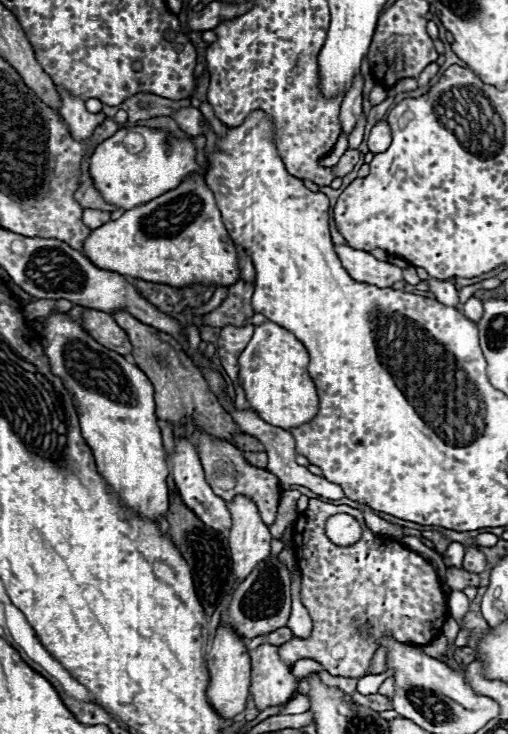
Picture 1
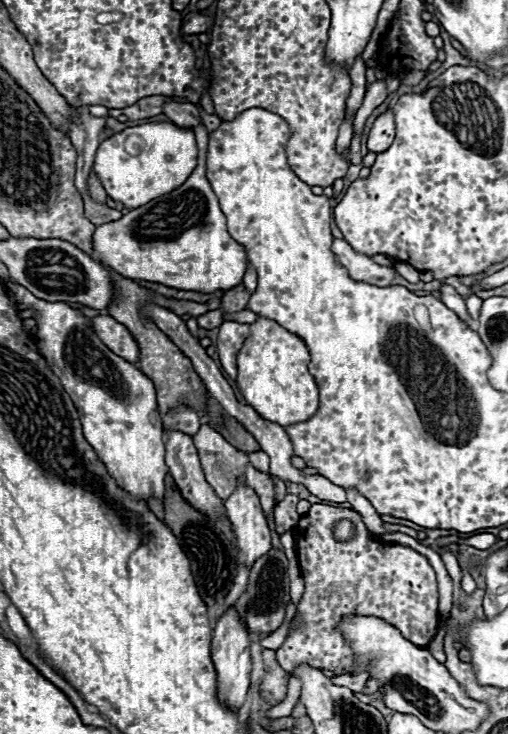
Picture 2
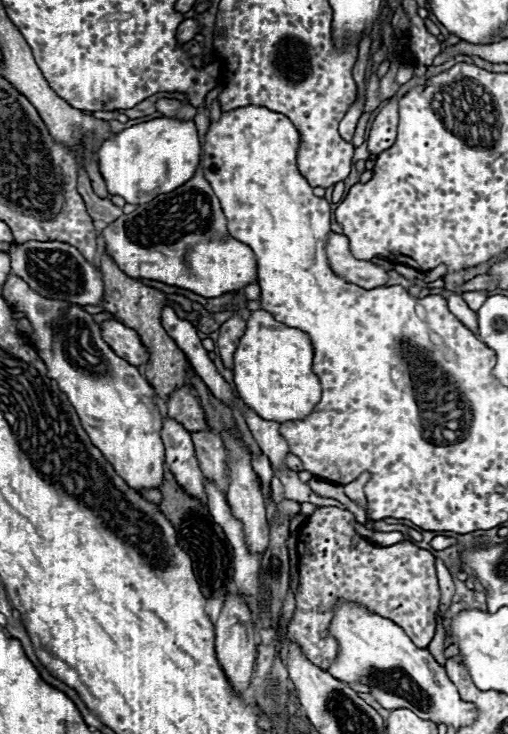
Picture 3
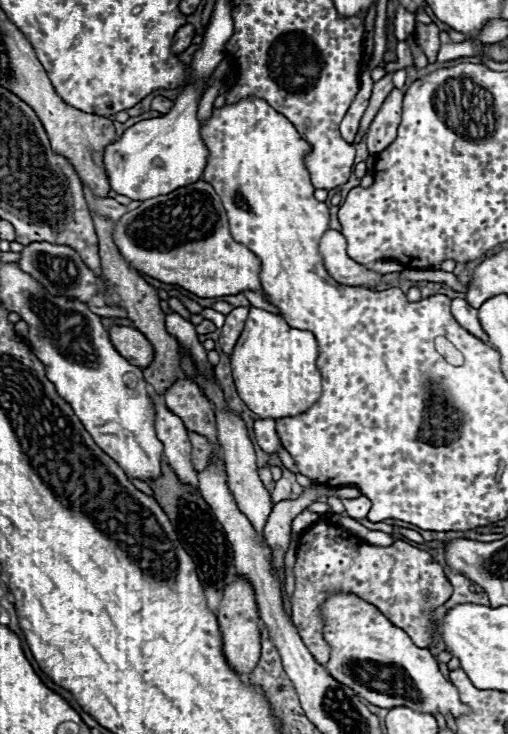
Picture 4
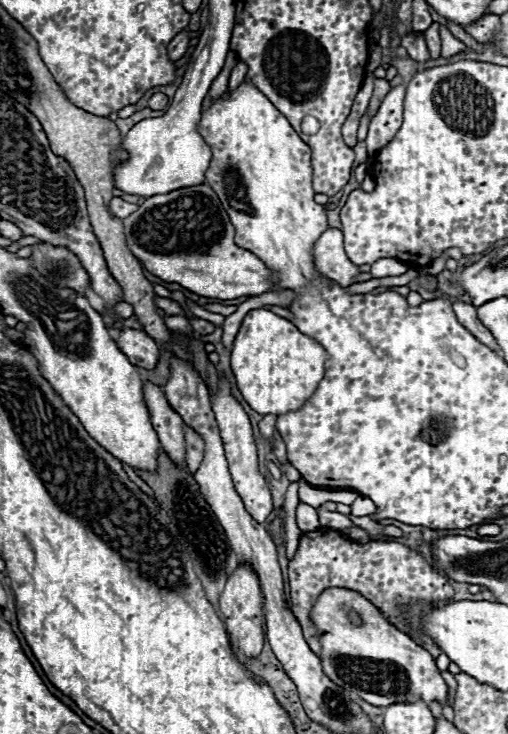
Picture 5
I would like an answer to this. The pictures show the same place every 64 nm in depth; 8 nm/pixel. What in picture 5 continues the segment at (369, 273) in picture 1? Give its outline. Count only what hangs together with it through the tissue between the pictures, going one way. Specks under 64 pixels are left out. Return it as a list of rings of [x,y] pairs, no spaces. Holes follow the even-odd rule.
[[[328,228],[314,244],[314,268],[328,276],[330,280],[336,280],[342,288],[348,288],[354,284],[354,276],[358,274],[356,264],[350,262],[350,258],[344,252],[342,232],[338,228]]]

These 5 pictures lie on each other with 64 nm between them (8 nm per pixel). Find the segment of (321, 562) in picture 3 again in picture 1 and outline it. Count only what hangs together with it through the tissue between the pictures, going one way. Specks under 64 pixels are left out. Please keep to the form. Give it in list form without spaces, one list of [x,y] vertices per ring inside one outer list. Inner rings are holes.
[[[310,500],[308,510],[294,524],[292,544],[302,574],[300,598],[314,626],[308,638],[294,636],[280,646],[278,654],[286,666],[292,668],[298,660],[310,658],[334,676],[358,678],[368,672],[380,634],[390,632],[396,640],[412,644],[430,644],[440,636],[446,604],[436,570],[402,542],[374,534],[358,510],[326,500]],[[340,512],[354,516],[362,526],[362,538],[352,546],[330,544],[324,532],[326,518]],[[364,622],[372,624],[374,640],[360,638],[358,626]]]

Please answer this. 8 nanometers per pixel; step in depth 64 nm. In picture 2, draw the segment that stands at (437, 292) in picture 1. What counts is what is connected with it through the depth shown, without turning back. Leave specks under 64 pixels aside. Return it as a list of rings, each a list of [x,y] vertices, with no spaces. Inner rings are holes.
[[[442,284],[440,286],[440,300],[450,308],[450,310],[454,310],[464,322],[468,322],[468,324],[472,324],[472,318],[470,318],[470,314],[468,314],[468,310],[466,310],[466,302],[464,302],[464,298],[452,288],[452,286],[446,286],[446,284]]]

